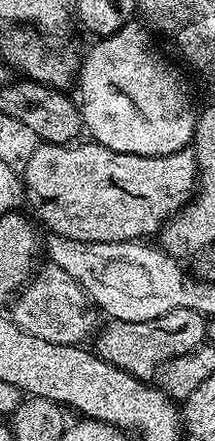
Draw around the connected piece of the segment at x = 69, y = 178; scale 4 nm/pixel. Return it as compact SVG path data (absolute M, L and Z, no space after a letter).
M40 143L22 170L27 208L36 212L35 220L45 225L49 234L84 241L135 241L159 234L168 218L193 200L198 189L196 154L191 148L165 157L130 155L110 151L95 143L80 145Z

